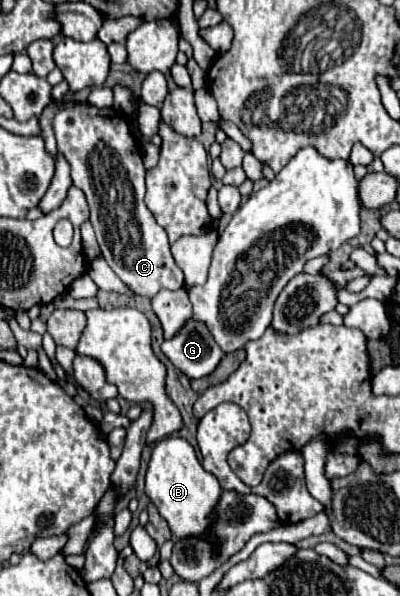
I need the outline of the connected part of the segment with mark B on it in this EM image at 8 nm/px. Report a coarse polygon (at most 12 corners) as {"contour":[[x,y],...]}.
{"contour":[[193,447],[153,449],[145,493],[175,539],[213,537],[217,477]]}

